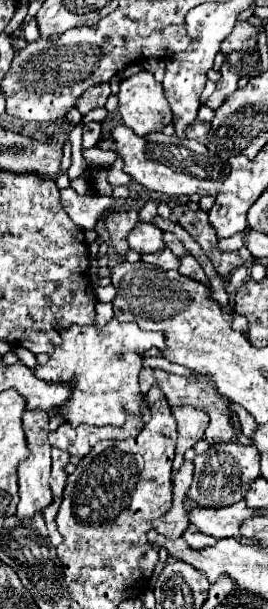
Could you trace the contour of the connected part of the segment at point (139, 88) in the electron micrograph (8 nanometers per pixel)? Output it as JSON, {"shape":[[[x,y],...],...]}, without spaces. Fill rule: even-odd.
{"shape":[[[141,71],[119,85],[119,113],[123,123],[137,135],[163,131],[171,123],[163,87],[149,71]]]}

